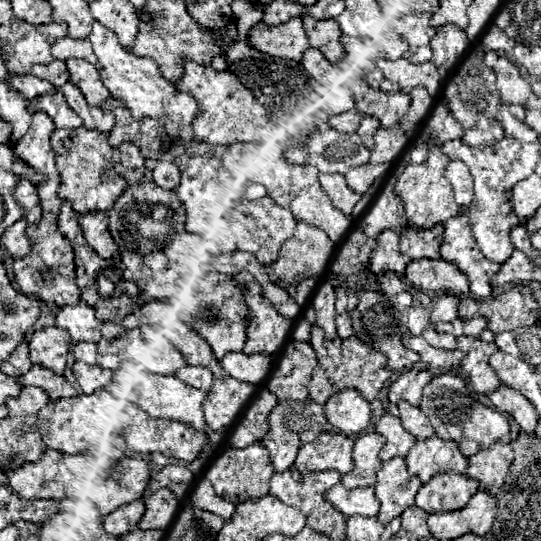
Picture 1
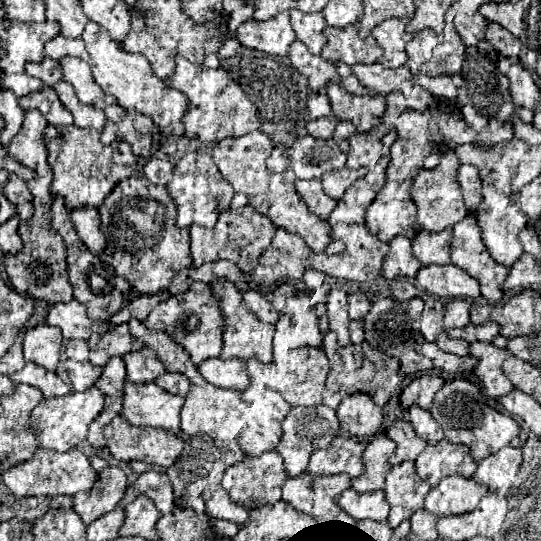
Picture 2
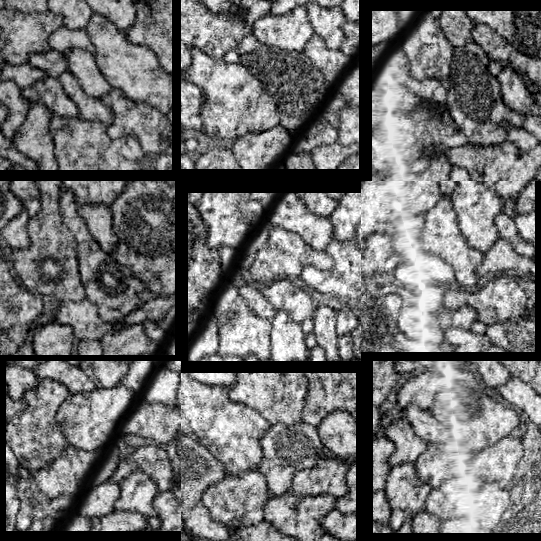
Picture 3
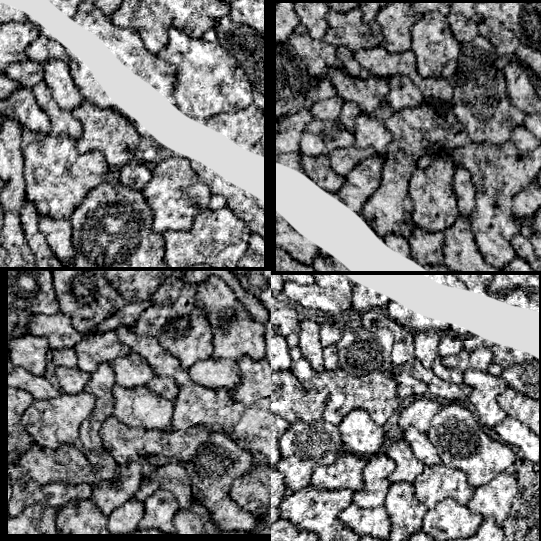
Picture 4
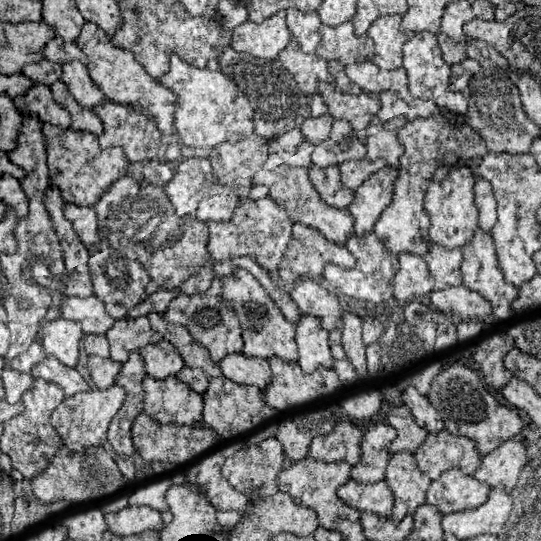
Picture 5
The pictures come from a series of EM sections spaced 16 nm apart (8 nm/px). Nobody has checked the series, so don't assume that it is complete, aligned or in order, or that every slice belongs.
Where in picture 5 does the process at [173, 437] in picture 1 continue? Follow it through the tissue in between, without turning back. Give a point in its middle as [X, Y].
[179, 444]

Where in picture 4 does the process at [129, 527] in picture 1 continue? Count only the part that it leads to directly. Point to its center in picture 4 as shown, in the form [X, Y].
[124, 520]

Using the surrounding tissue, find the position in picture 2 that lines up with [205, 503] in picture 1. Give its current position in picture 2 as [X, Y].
[220, 511]

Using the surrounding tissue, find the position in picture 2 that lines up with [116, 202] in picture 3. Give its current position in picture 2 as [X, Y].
[104, 202]

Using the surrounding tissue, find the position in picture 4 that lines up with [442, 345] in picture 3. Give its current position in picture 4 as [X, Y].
[462, 386]

